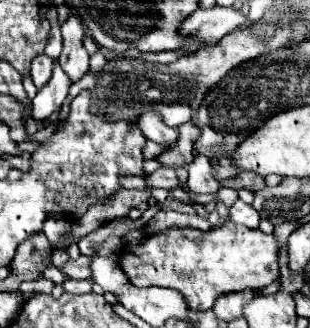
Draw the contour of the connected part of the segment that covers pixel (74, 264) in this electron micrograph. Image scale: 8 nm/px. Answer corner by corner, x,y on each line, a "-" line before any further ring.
80,255
78,259
68,259
60,271
70,279
88,279
90,277
88,261
90,257
84,257
84,255

